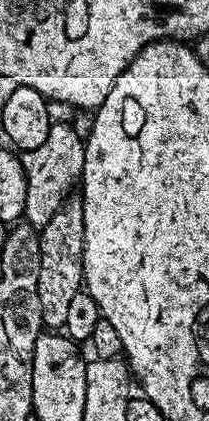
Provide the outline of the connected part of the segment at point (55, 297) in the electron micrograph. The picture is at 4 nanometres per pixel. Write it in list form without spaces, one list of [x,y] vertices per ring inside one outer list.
[[[68,198],[63,208],[53,215],[53,221],[49,221],[49,225],[39,231],[39,244],[41,277],[37,277],[37,301],[41,301],[43,325],[47,329],[63,329],[69,314],[69,304],[84,286],[85,213],[82,198]]]

